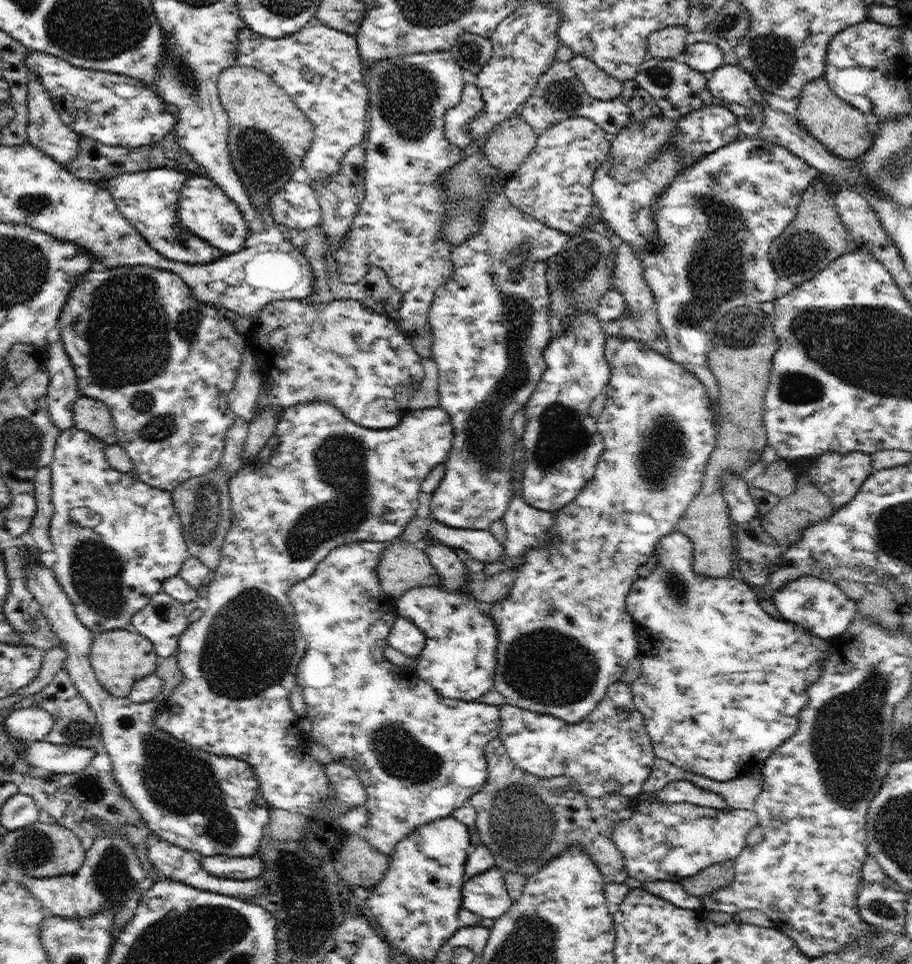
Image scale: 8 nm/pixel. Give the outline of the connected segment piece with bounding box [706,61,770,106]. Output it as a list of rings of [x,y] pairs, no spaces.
[[[736,61],[722,65],[708,75],[706,88],[725,103],[755,102],[758,106],[767,103],[765,100],[769,92],[760,89],[754,77],[745,70]]]

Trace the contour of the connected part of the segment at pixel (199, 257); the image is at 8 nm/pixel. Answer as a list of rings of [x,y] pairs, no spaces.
[[[157,168],[116,175],[109,180],[107,189],[124,218],[127,218],[148,244],[162,256],[188,264],[208,264],[224,256],[224,252],[192,234],[180,222],[177,213],[179,198],[187,179],[185,174],[177,170]]]

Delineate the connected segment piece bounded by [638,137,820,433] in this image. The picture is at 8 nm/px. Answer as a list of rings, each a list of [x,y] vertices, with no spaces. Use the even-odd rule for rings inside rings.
[[[757,138],[754,140],[736,139],[734,142],[719,148],[717,151],[711,152],[709,155],[701,155],[694,159],[690,165],[683,170],[683,173],[677,174],[672,182],[664,189],[664,192],[657,198],[653,206],[653,221],[657,230],[657,241],[654,241],[651,246],[659,247],[658,250],[650,247],[647,251],[640,251],[639,258],[642,261],[643,277],[646,285],[652,290],[654,294],[654,301],[658,307],[658,319],[660,327],[664,330],[668,340],[668,353],[670,359],[676,364],[682,365],[686,370],[695,374],[708,389],[709,397],[711,398],[711,409],[713,410],[712,420],[716,425],[717,432],[720,432],[718,427],[717,412],[717,398],[719,397],[719,390],[716,386],[716,379],[713,377],[712,371],[708,368],[708,352],[712,351],[713,344],[711,341],[712,333],[716,322],[730,313],[732,310],[739,307],[759,305],[767,301],[775,301],[775,292],[777,291],[776,279],[779,277],[774,270],[774,265],[769,257],[770,245],[775,241],[777,236],[780,236],[786,226],[796,218],[799,204],[806,187],[820,174],[819,170],[814,167],[805,166],[801,158],[796,154],[792,154],[784,146],[768,142],[768,140]]]

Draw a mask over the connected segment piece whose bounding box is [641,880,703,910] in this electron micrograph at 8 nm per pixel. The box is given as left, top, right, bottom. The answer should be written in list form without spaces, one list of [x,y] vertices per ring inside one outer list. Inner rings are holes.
[[[655,880],[641,884],[642,888],[682,909],[702,909],[701,897],[688,894],[679,881]]]

